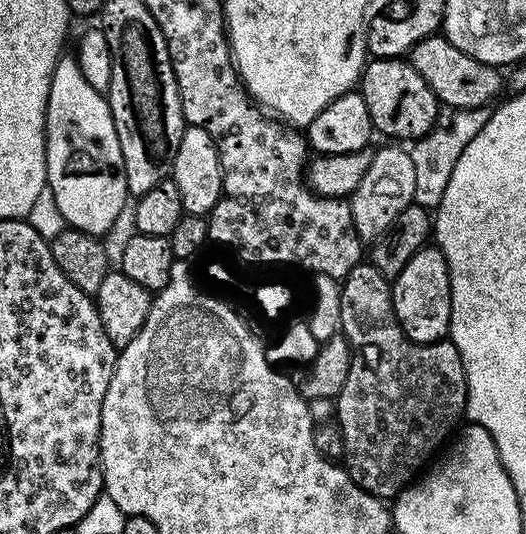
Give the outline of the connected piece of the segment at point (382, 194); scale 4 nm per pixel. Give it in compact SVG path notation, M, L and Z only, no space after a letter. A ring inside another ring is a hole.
M397 144L387 145L390 145L387 149L374 153L368 171L364 171L364 179L360 179L360 187L356 187L356 191L348 198L352 223L356 227L358 238L364 243L372 243L377 237L384 235L384 231L392 227L396 215L400 215L404 207L414 204L413 191L416 188L416 180L410 154Z

